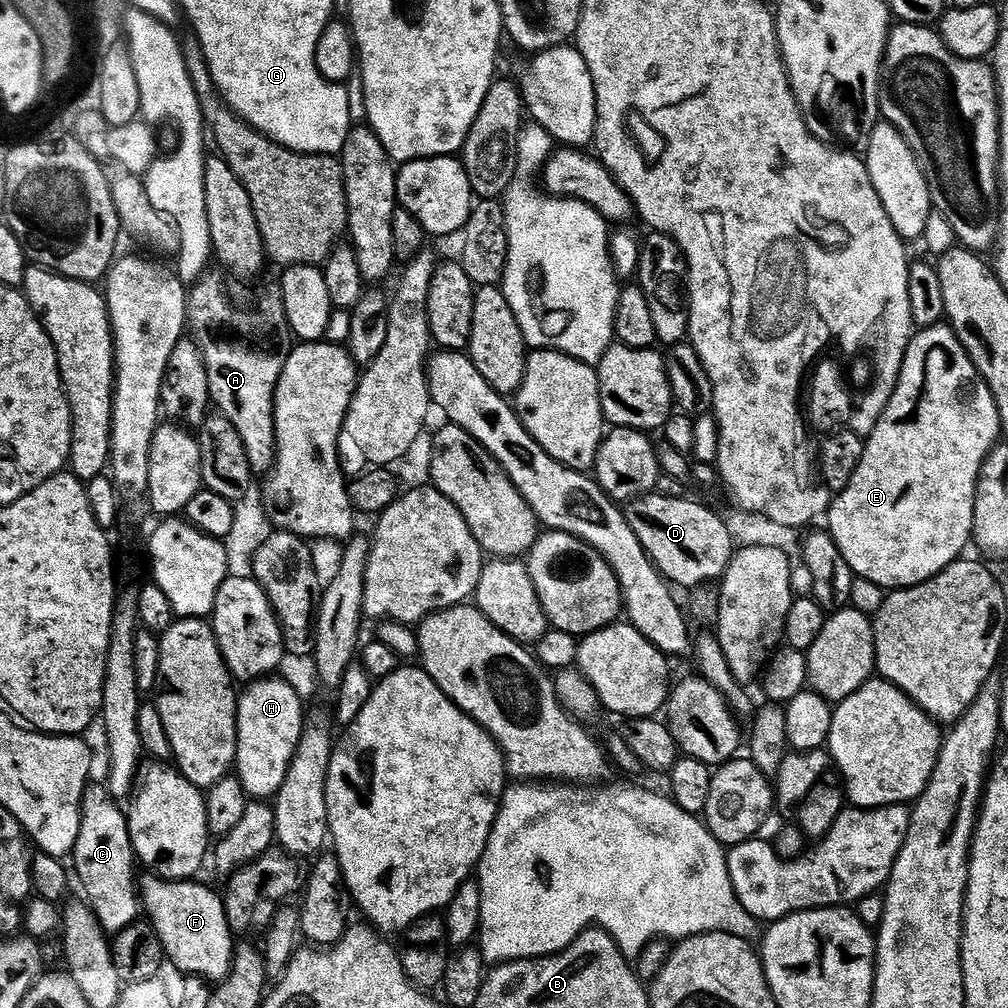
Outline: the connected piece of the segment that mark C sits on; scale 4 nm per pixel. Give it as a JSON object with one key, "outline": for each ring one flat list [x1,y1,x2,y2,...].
{"outline":[[90,784,80,802,79,835,75,838,71,861,86,894,86,902,105,933,115,934,137,923,141,904,138,901,138,878,132,874,134,853,130,842,128,818,117,797,102,784]]}

